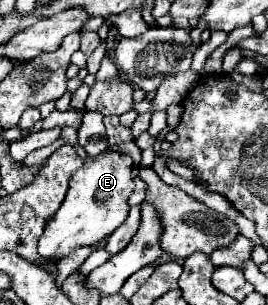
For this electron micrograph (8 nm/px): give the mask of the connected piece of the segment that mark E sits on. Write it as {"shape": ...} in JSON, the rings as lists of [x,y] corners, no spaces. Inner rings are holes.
{"shape":[[[104,151],[104,155],[88,157],[88,161],[70,179],[70,189],[62,201],[56,215],[46,223],[46,229],[38,243],[38,253],[48,261],[56,263],[68,253],[80,247],[96,247],[114,229],[118,229],[128,215],[128,197],[134,189],[132,183],[132,159],[114,151]]]}

